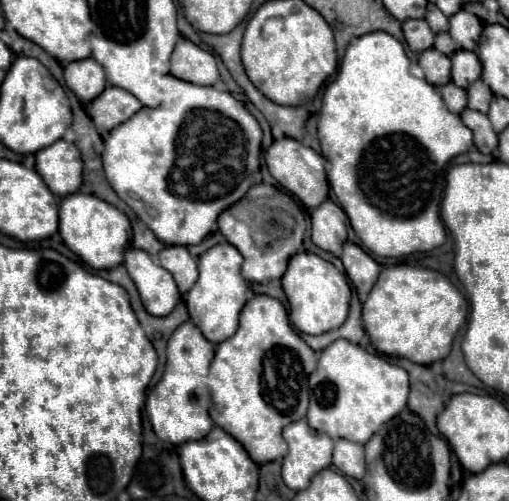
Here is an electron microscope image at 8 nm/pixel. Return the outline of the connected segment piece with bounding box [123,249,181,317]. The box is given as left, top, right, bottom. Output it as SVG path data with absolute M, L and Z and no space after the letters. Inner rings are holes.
M127 249L123 265L137 285L149 315L165 317L181 301L181 293L173 281L173 275L167 269L161 269L161 265L157 265L147 251Z

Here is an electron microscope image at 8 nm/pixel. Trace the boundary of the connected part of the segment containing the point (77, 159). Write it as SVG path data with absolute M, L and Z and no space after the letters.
M59 139L49 145L49 149L37 151L35 159L37 173L43 177L43 181L55 195L65 197L79 191L83 163L79 149L73 143Z

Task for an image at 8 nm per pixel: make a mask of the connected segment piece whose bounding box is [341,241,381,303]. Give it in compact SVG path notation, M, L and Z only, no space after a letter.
M349 241L343 245L341 261L343 261L343 267L345 267L347 277L351 279L351 283L357 289L359 301L363 303L365 297L369 295L371 287L375 285L381 267L361 247L357 247L355 243L349 243Z

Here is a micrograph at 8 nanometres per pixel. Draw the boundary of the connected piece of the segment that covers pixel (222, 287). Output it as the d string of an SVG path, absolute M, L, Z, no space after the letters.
M221 243L211 247L199 257L199 279L189 289L185 303L191 315L191 321L201 329L205 339L211 343L221 343L237 331L239 313L245 301L254 297L249 284L241 277L241 253L231 243Z

